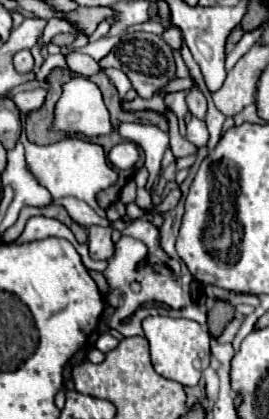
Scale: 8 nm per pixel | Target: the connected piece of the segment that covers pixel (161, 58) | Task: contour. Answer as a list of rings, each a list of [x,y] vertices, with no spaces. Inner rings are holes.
[[[135,31],[135,33],[129,33],[125,39],[121,39],[121,43],[117,43],[109,51],[109,55],[105,55],[99,61],[99,67],[101,69],[115,67],[115,69],[123,71],[129,77],[137,95],[143,99],[151,99],[157,89],[161,89],[167,81],[171,81],[175,77],[175,59],[173,59],[171,47],[163,41],[163,37],[145,33],[145,31]]]

